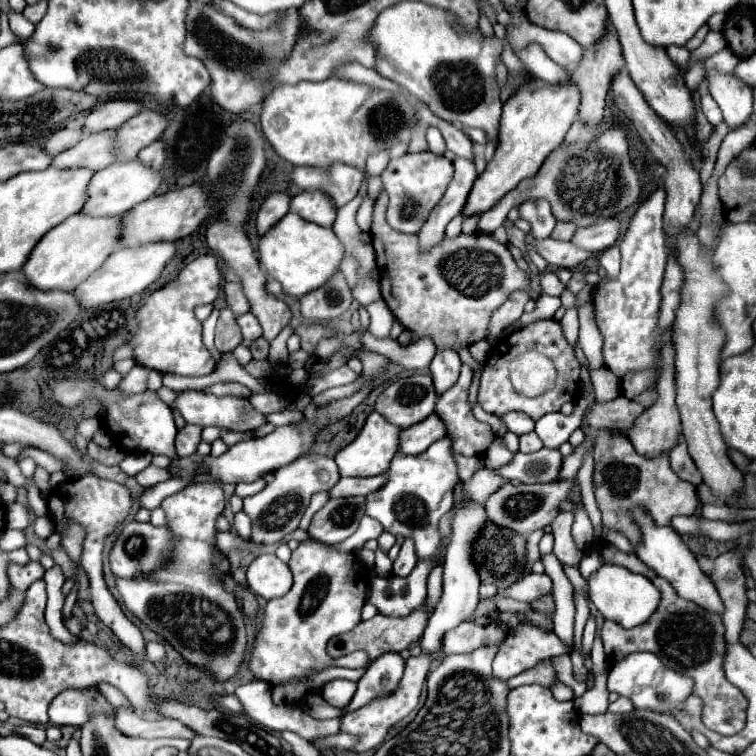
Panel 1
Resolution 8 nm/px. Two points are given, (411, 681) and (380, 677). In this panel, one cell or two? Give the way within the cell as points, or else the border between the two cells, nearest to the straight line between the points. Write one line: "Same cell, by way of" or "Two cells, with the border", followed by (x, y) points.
Two cells, with the border (358, 710), (368, 706), (374, 700), (383, 699), (383, 697), (392, 695), (392, 692), (396, 691), (405, 672), (405, 660)

